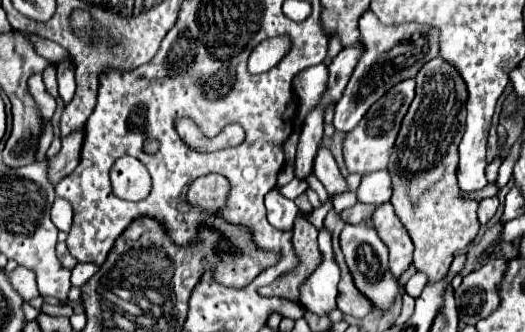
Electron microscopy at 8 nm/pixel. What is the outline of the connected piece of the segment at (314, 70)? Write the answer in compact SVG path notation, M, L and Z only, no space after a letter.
M324 64L306 68L294 78L294 92L296 92L296 100L298 100L296 126L302 124L306 114L320 104L320 98L326 92L326 88L328 88L328 68Z

